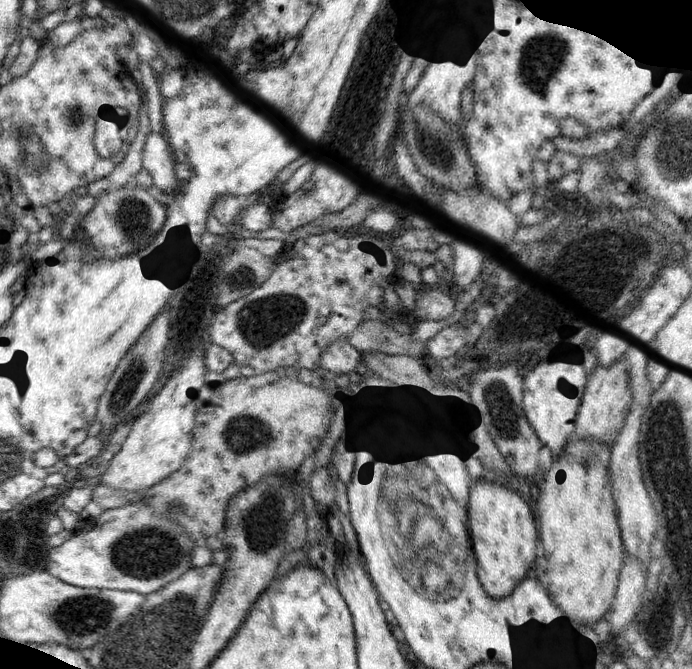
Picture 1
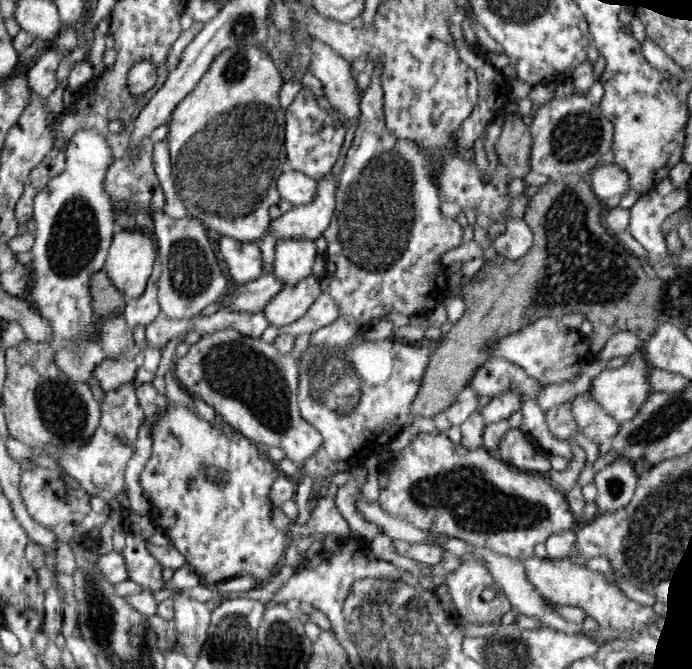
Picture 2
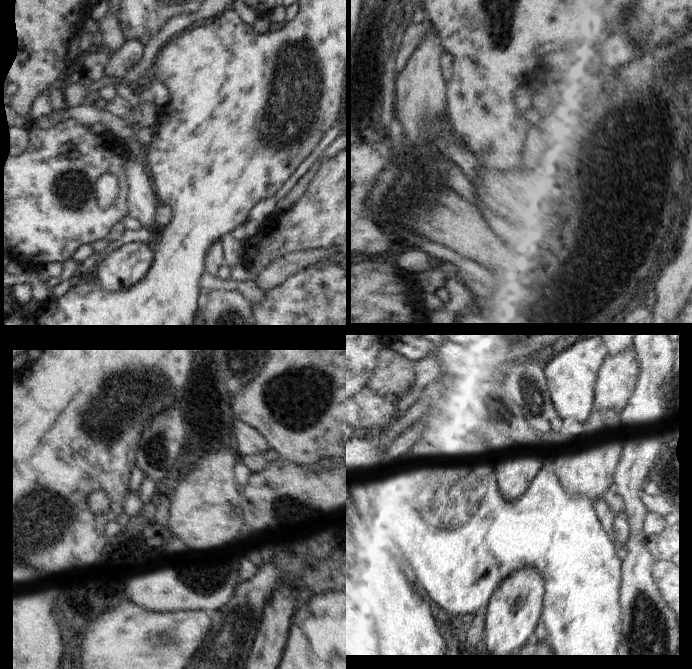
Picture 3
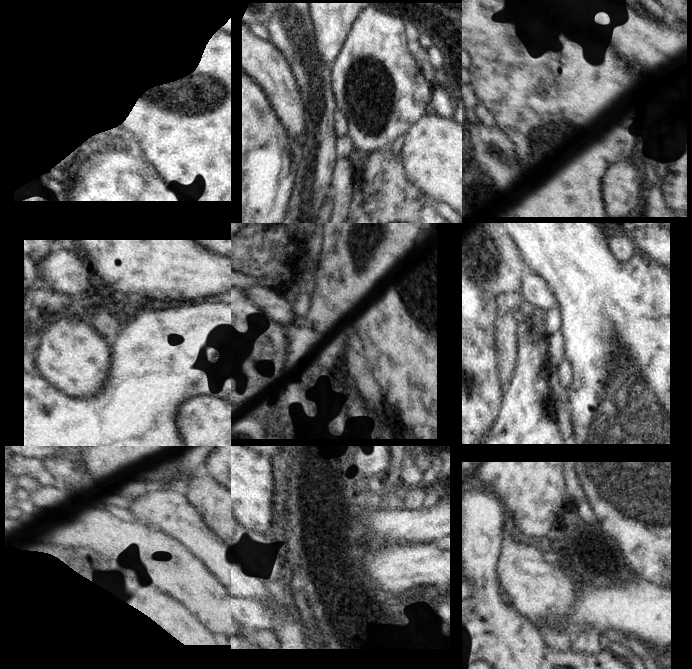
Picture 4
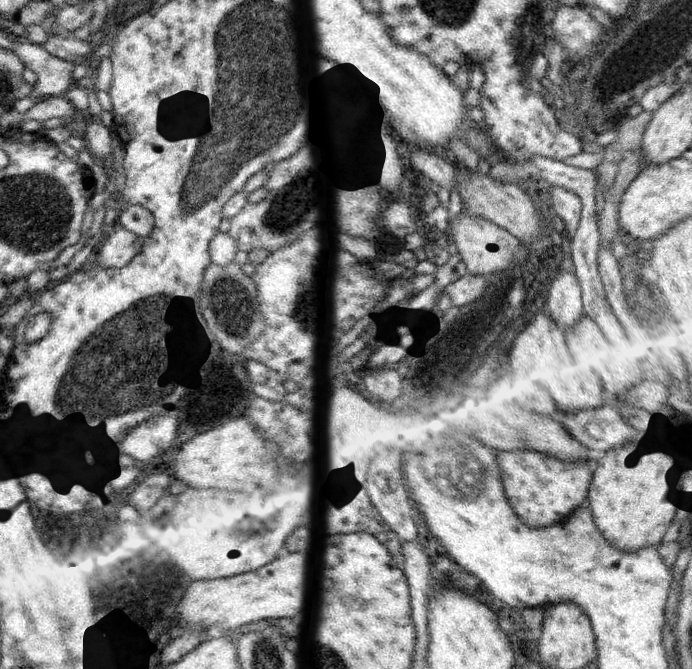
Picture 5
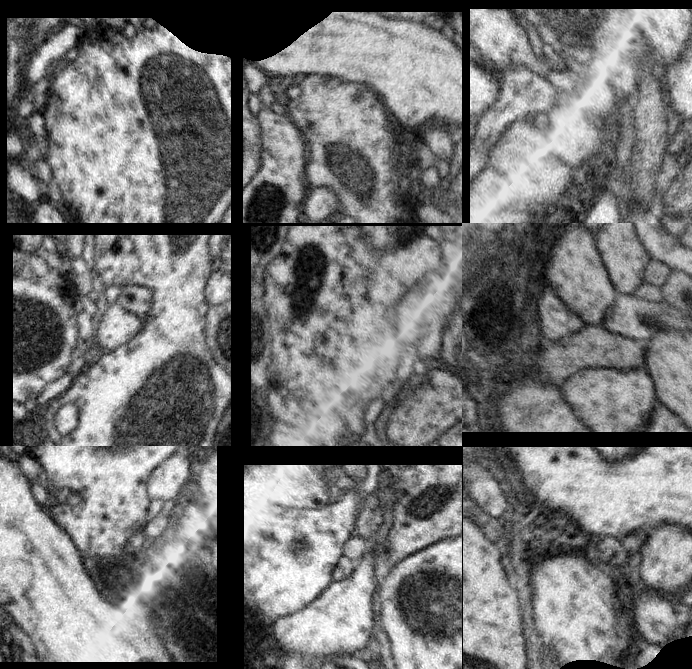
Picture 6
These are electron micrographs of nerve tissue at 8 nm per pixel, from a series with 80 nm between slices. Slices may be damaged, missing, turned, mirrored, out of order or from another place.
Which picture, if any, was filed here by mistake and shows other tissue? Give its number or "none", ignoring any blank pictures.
2

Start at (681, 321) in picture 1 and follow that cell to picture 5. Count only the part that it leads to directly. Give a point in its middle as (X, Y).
(663, 194)

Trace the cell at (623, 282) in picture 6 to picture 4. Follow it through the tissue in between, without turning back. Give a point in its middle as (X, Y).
(224, 512)

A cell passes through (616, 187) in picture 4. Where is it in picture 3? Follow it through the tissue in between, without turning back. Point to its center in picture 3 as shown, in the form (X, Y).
(128, 265)

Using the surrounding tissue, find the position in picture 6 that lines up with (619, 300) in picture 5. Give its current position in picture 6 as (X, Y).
(661, 197)

